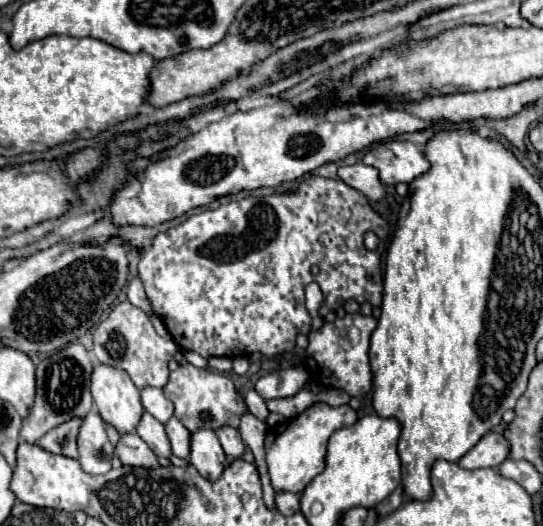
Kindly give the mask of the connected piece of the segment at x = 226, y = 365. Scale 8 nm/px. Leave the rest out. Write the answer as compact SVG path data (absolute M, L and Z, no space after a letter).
M210 357L208 367L216 369L220 373L230 373L232 371L232 359L230 357Z

